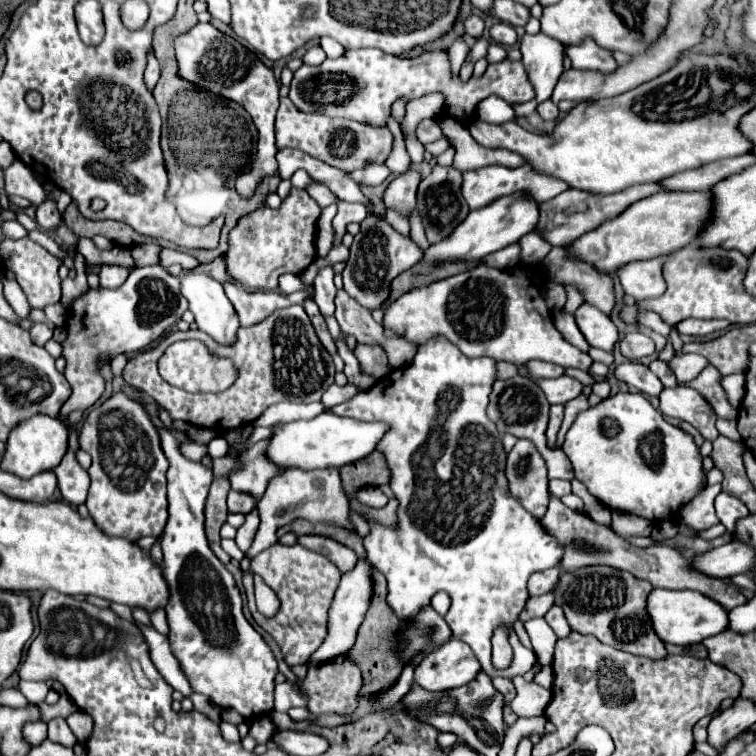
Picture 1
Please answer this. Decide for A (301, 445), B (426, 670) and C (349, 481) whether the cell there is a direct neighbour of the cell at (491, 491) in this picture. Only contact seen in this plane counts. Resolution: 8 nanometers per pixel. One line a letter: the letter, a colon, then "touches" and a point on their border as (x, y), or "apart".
A: touches (365, 421)
B: touches (471, 650)
C: touches (387, 463)

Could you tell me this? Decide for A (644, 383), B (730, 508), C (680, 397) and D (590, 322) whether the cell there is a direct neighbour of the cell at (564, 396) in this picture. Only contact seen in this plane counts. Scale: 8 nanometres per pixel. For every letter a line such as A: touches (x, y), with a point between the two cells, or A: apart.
A: apart
B: apart
C: apart
D: apart

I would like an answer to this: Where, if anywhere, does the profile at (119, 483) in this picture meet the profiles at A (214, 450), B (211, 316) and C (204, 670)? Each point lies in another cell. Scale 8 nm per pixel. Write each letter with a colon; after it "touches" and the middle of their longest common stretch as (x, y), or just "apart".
A: apart
B: apart
C: touches (165, 477)

